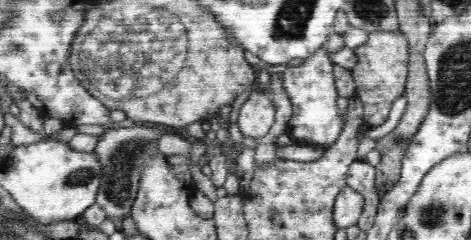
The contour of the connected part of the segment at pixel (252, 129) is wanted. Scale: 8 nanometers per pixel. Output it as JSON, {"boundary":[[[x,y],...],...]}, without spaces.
{"boundary":[[[254,92],[239,109],[238,128],[243,136],[261,139],[270,131],[275,121],[275,112],[276,105],[266,98],[264,92]]]}

